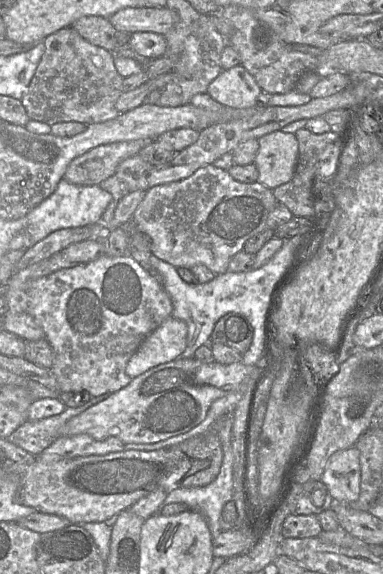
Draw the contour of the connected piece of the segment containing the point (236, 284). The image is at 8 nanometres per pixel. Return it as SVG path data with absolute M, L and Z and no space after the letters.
M311 235L302 238L295 236L283 240L282 248L263 266L247 272L225 272L216 275L207 283L189 284L184 282L177 268L157 258L149 257L151 267L160 274L163 287L171 298L172 316L183 320L188 327L186 348L180 358L193 358L195 351L209 344L213 328L217 321L228 313L239 313L250 320L254 333L250 348L242 356L242 362L248 366L260 366L263 352L263 322L269 298L275 286L283 280L298 261L300 253L308 245Z

